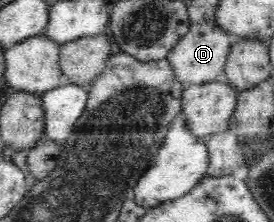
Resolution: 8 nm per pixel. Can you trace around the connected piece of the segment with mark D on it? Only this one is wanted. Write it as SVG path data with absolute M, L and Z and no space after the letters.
M200 22L191 25L188 33L166 55L176 78L185 85L203 84L222 78L228 54L235 42L234 35L218 26L216 22Z

